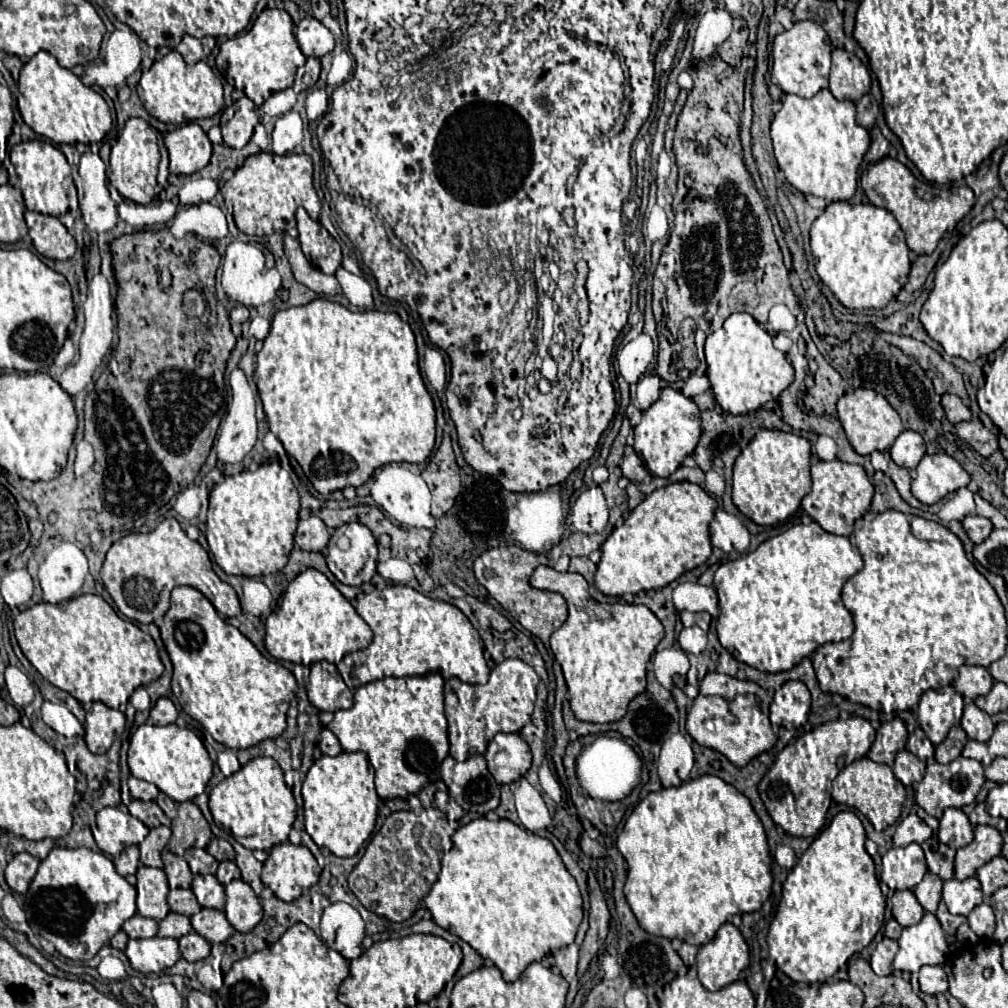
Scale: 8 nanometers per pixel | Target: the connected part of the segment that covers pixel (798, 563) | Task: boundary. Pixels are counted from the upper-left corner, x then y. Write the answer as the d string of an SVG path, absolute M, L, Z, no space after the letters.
M816 522L796 524L768 538L754 552L724 562L714 576L720 600L716 634L738 660L762 672L784 672L818 646L854 634L852 614L840 600L842 584L862 568L862 556L848 538L822 530Z

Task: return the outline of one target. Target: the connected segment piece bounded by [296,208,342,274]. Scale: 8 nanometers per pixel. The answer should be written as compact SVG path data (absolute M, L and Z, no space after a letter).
M304 208L296 210L296 222L298 222L298 240L302 244L302 250L308 250L310 260L324 274L334 274L342 262L342 252L338 242L320 222L312 220Z

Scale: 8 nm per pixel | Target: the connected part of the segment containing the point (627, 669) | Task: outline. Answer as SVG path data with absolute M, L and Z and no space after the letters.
M538 566L530 584L558 592L568 602L568 620L552 634L550 648L566 676L572 712L584 722L618 722L628 702L646 690L646 666L664 636L662 624L645 605L596 602L590 598L584 576L576 572L562 574L550 566Z

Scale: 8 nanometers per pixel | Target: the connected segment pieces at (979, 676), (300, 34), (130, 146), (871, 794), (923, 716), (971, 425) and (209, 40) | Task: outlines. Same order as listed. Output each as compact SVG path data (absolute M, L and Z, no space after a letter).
M962 666L960 674L954 682L954 688L968 698L978 698L990 692L994 684L994 678L990 676L990 672L984 666Z
M306 16L296 26L296 40L298 40L300 50L302 50L304 56L322 58L324 54L334 50L332 32L324 24L320 24L316 18L312 18L312 16Z
M130 118L112 146L110 152L110 184L128 200L136 204L150 204L156 194L156 176L158 176L158 162L160 162L160 150L158 150L158 138L152 126L142 118Z
M860 758L848 764L846 768L842 768L842 772L834 778L832 798L840 804L848 804L860 810L874 824L876 830L886 830L900 818L902 804L906 800L906 790L904 784L890 770L890 766L878 764L870 758Z
M952 686L922 694L918 722L934 746L946 738L952 726L960 724L964 706L963 697Z
M978 418L958 422L956 432L964 442L968 442L984 458L988 458L998 450L998 438Z
M186 34L176 50L182 54L186 64L196 64L196 62L208 58L208 54L212 52L214 44L216 44L216 40L212 36L204 36L204 38L198 40L198 38Z

